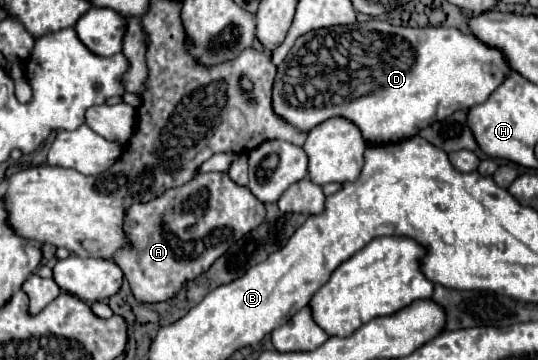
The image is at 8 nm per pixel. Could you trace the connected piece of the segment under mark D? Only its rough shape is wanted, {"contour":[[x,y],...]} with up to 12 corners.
{"contour":[[358,23],[348,69],[274,79],[274,111],[368,145],[490,97],[506,55],[454,27]]}

